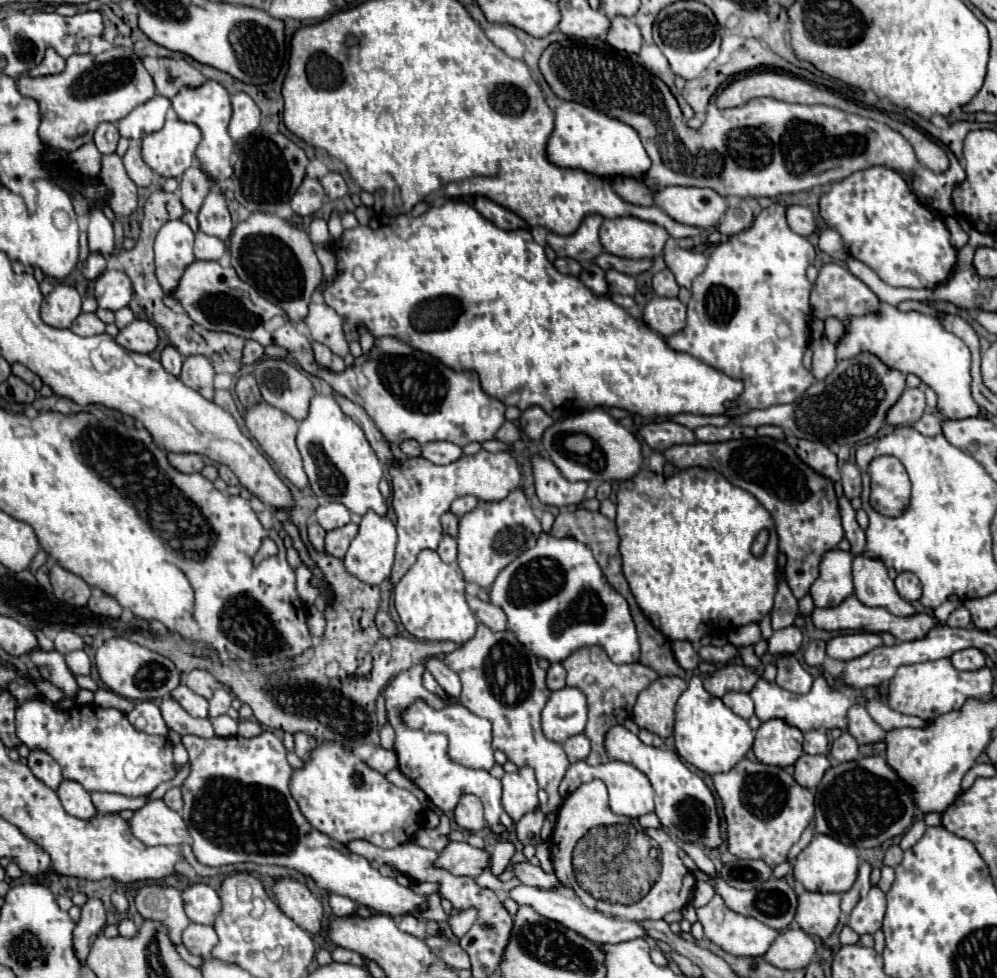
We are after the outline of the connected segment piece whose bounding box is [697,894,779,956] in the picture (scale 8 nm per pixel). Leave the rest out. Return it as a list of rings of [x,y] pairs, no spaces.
[[[719,894],[707,906],[697,910],[697,918],[705,928],[705,936],[733,956],[763,956],[771,948],[775,938],[779,936],[779,930],[775,930],[755,918],[745,918],[745,916],[729,910]]]

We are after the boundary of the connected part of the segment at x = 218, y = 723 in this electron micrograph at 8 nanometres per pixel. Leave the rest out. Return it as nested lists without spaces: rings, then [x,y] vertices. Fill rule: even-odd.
[[[217,716],[211,722],[213,722],[217,736],[235,736],[237,734],[237,722],[231,720],[229,716]]]

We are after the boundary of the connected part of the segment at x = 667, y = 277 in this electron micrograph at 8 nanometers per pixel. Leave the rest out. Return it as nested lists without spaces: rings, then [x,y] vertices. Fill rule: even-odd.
[[[661,270],[653,276],[653,290],[657,296],[665,296],[665,298],[677,298],[679,294],[679,284],[675,282],[675,276],[671,270]]]

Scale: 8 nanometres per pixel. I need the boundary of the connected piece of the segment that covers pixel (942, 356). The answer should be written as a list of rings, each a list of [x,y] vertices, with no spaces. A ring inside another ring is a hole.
[[[881,308],[879,316],[861,316],[851,320],[851,330],[845,332],[843,340],[837,344],[837,358],[851,358],[859,352],[875,352],[875,356],[879,356],[889,368],[897,368],[903,374],[915,374],[921,378],[921,382],[925,382],[931,390],[935,390],[937,400],[939,400],[939,412],[945,418],[967,418],[967,416],[977,416],[979,414],[979,406],[975,404],[975,400],[971,398],[971,354],[969,348],[963,344],[963,340],[959,340],[955,334],[949,334],[943,324],[939,322],[937,316],[929,316],[923,312],[901,312],[899,308]]]

